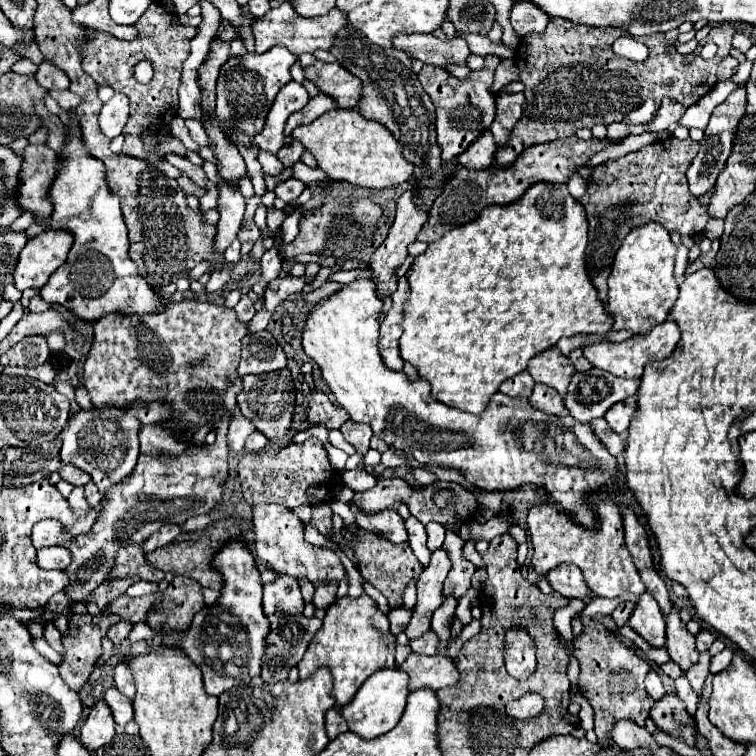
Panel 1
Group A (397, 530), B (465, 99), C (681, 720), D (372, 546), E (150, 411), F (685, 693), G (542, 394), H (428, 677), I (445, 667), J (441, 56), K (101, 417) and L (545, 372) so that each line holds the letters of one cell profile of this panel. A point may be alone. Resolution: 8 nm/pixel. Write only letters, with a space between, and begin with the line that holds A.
A
B
C
D
E K
F
G
H I
J
L

